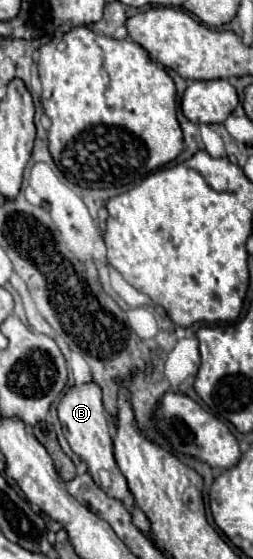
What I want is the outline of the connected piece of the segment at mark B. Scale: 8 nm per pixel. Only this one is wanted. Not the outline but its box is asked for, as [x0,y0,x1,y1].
[59,383,135,509]

